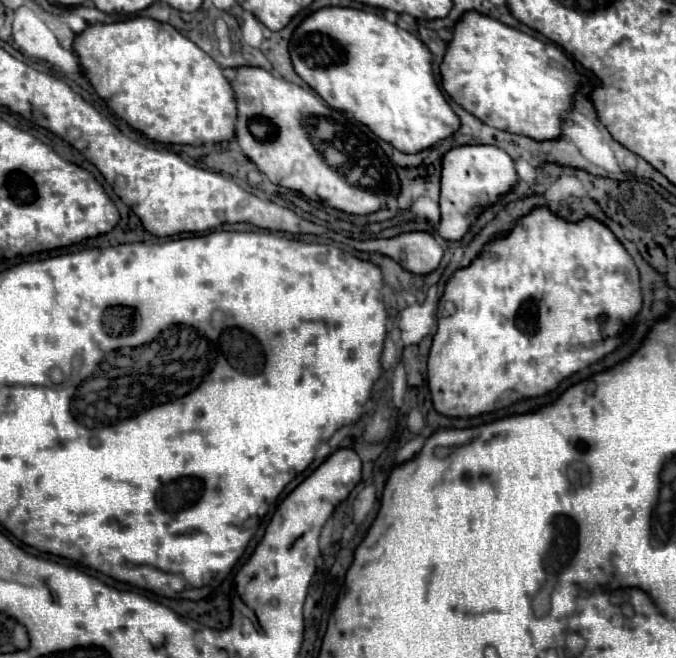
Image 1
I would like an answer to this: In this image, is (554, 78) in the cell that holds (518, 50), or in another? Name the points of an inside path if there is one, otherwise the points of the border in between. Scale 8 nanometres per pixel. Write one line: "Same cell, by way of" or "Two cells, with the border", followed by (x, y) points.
Same cell, by way of (533, 70)

